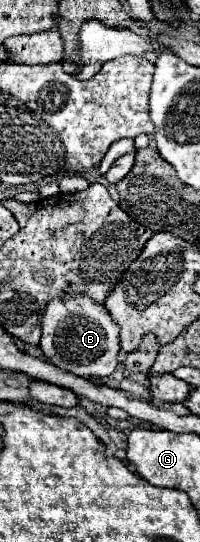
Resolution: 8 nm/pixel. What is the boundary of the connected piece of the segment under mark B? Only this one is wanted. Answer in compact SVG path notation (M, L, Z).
M79 294L51 300L45 308L41 330L43 334L39 346L43 356L57 368L73 372L81 378L103 378L115 370L119 354L119 328L115 328L115 322L105 306L97 304L89 296Z

